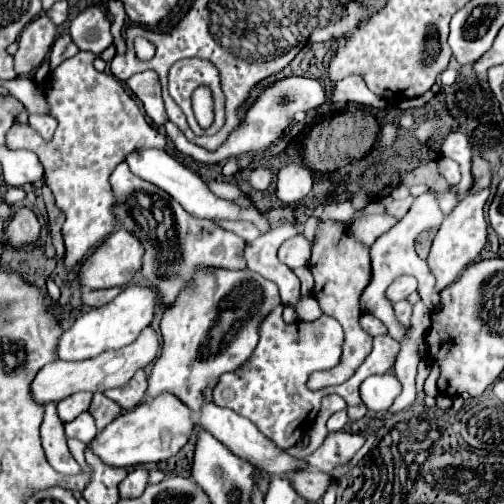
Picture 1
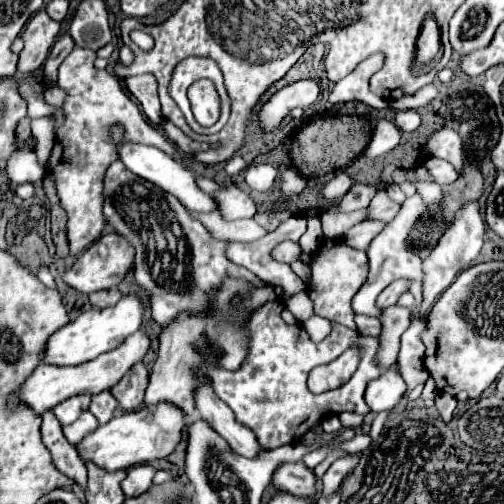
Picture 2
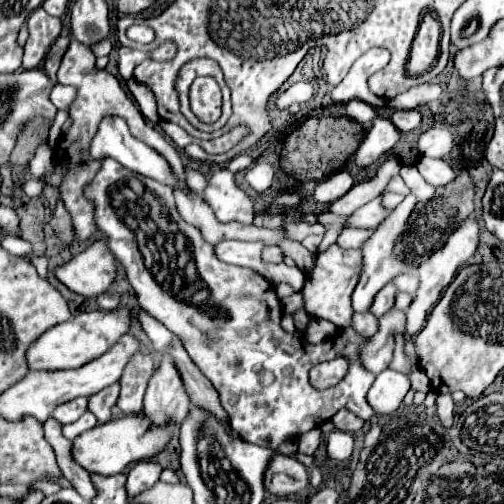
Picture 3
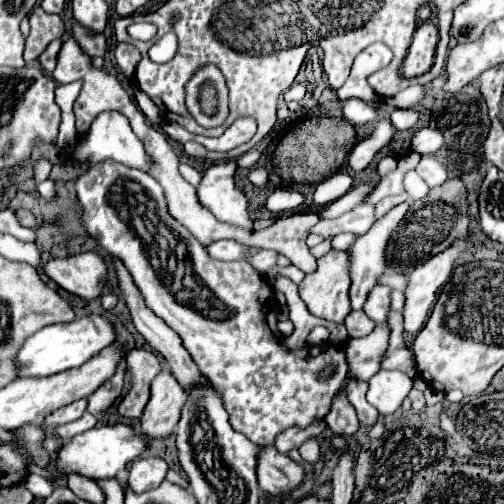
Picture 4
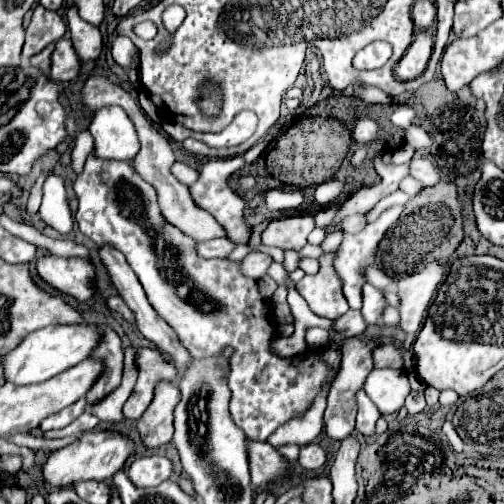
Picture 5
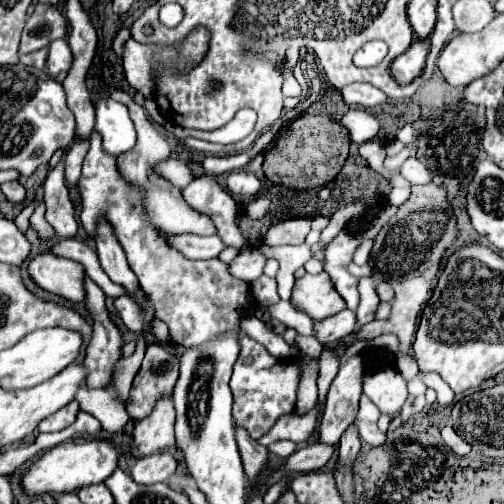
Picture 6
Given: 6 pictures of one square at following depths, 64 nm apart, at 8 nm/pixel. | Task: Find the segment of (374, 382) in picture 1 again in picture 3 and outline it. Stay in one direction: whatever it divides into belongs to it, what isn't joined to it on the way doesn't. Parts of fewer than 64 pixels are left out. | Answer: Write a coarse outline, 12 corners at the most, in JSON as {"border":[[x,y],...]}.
{"border":[[384,370],[368,390],[376,414],[390,414],[409,390],[406,374]]}

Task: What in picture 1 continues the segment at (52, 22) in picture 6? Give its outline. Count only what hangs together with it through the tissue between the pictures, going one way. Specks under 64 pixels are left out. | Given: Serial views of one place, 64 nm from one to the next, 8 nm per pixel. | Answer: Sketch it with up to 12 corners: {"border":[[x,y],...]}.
{"border":[[46,14],[18,38],[14,70],[32,74],[56,40]]}

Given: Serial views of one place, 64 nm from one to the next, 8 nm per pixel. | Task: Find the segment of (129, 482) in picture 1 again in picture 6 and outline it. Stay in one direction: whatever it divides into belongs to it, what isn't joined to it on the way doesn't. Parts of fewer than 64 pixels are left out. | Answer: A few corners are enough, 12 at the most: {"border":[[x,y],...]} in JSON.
{"border":[[168,452],[136,460],[130,476],[136,484],[166,482],[176,472]]}

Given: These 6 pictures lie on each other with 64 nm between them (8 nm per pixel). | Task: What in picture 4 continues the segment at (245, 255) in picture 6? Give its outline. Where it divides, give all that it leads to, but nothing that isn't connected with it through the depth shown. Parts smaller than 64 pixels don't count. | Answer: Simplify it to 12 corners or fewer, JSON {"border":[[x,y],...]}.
{"border":[[260,250],[250,264],[264,274],[278,260],[276,250]]}

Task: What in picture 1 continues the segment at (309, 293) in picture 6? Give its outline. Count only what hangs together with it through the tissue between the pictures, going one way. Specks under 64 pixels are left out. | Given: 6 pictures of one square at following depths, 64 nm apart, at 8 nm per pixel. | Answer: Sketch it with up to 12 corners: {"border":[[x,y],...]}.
{"border":[[320,220],[310,272],[314,298],[344,328],[340,366],[308,388],[342,384],[372,350],[360,296],[370,248],[342,222]]}

